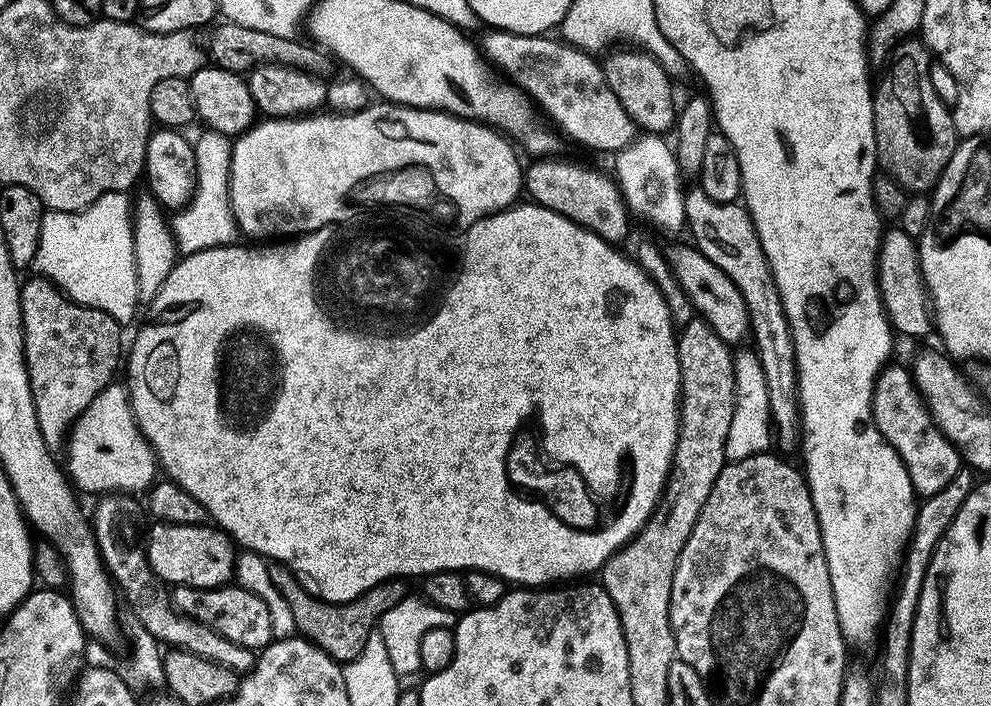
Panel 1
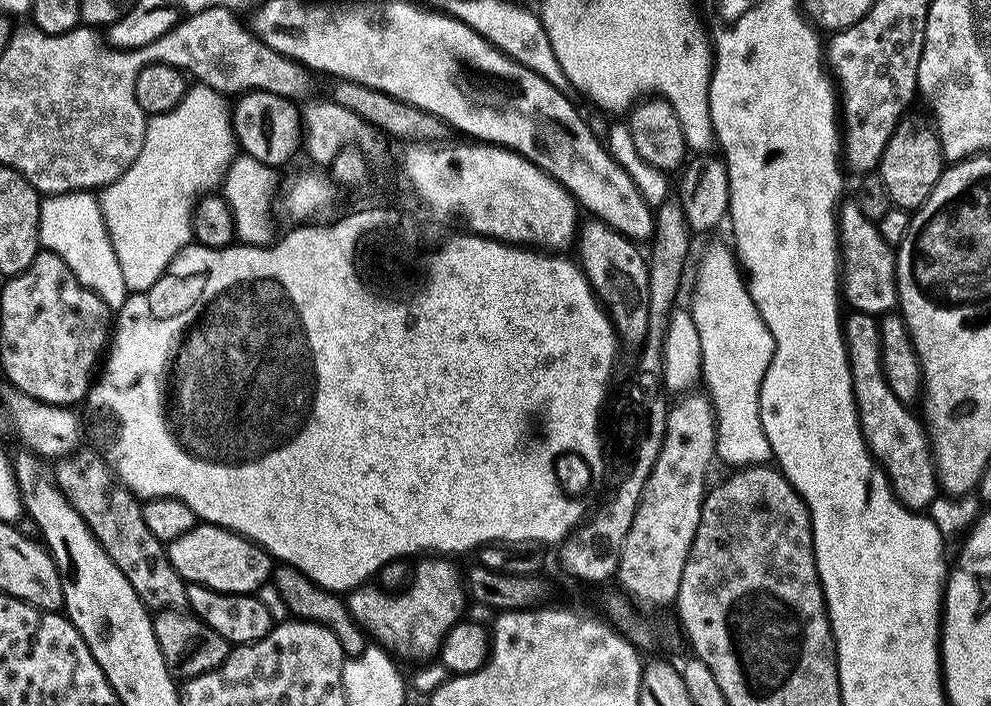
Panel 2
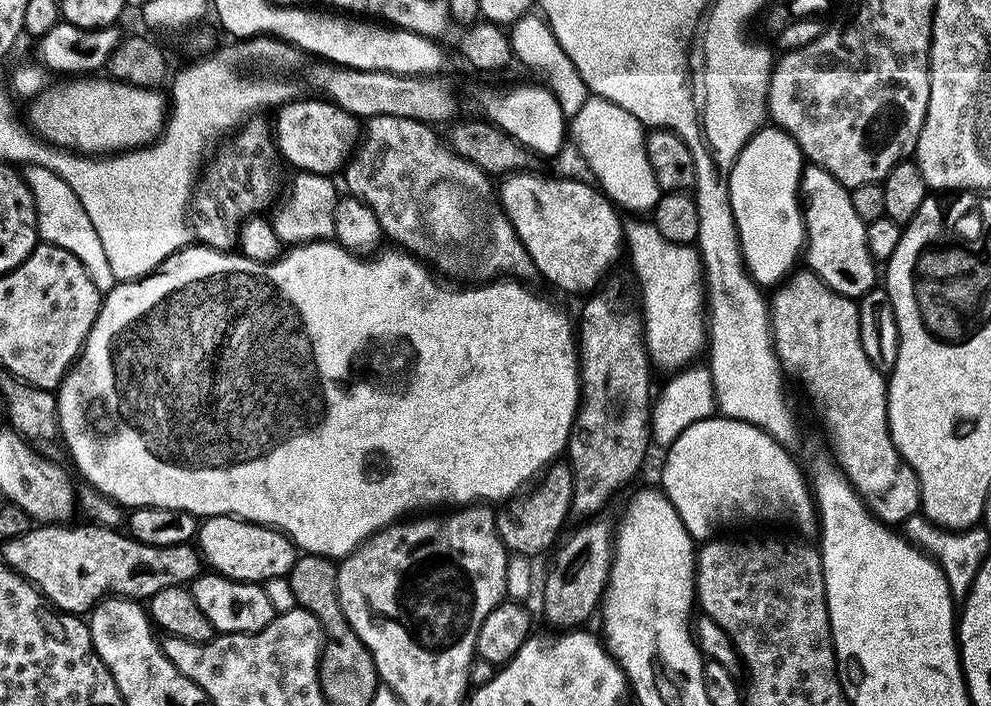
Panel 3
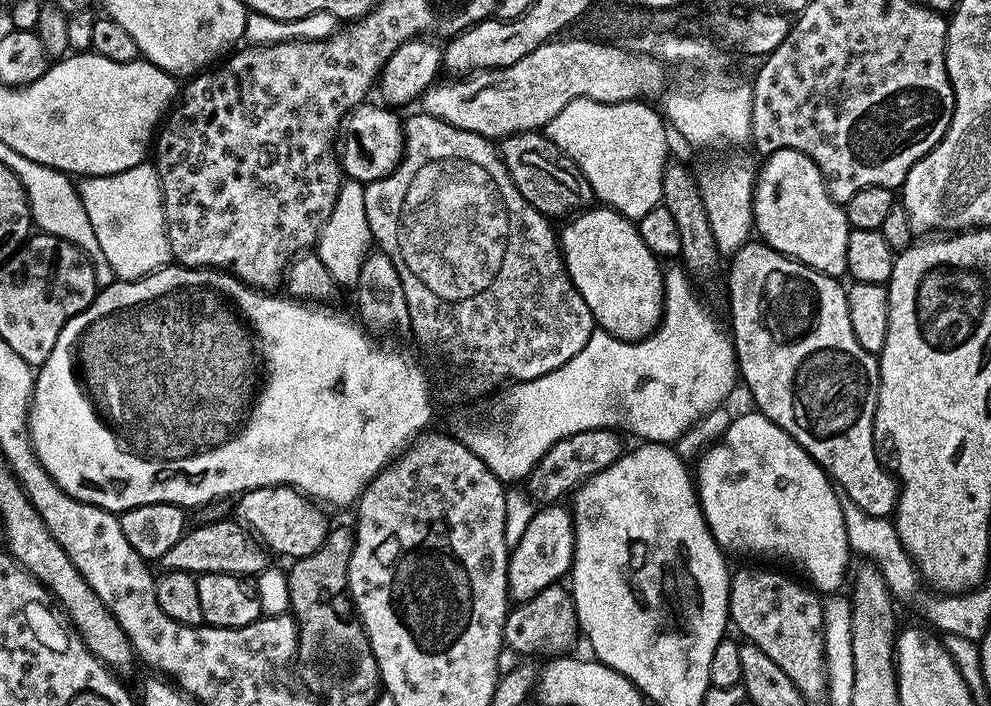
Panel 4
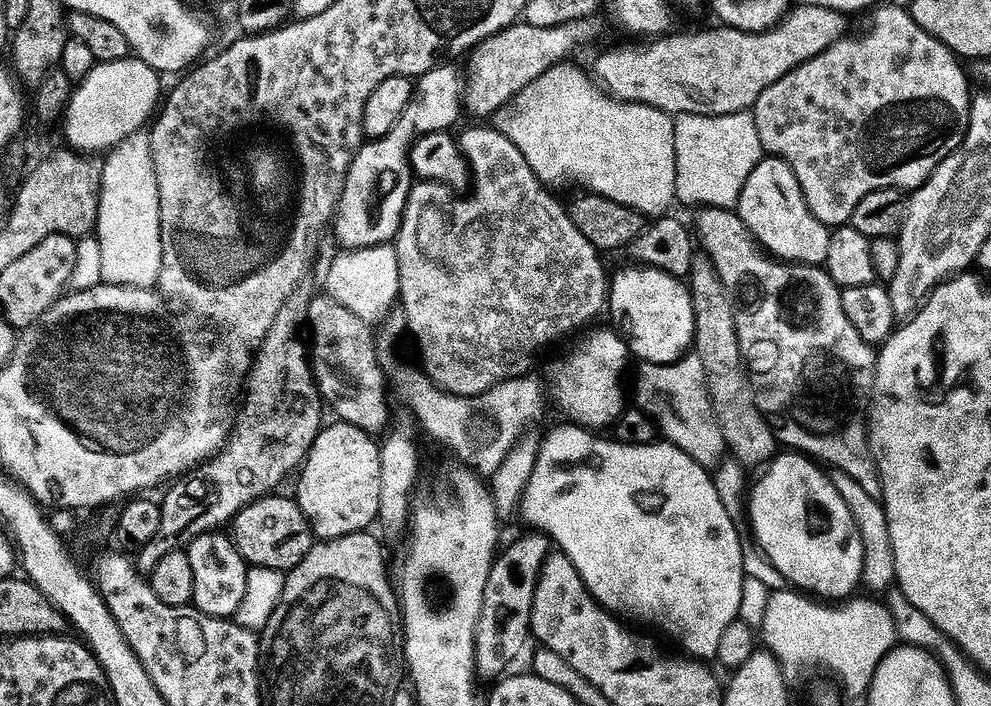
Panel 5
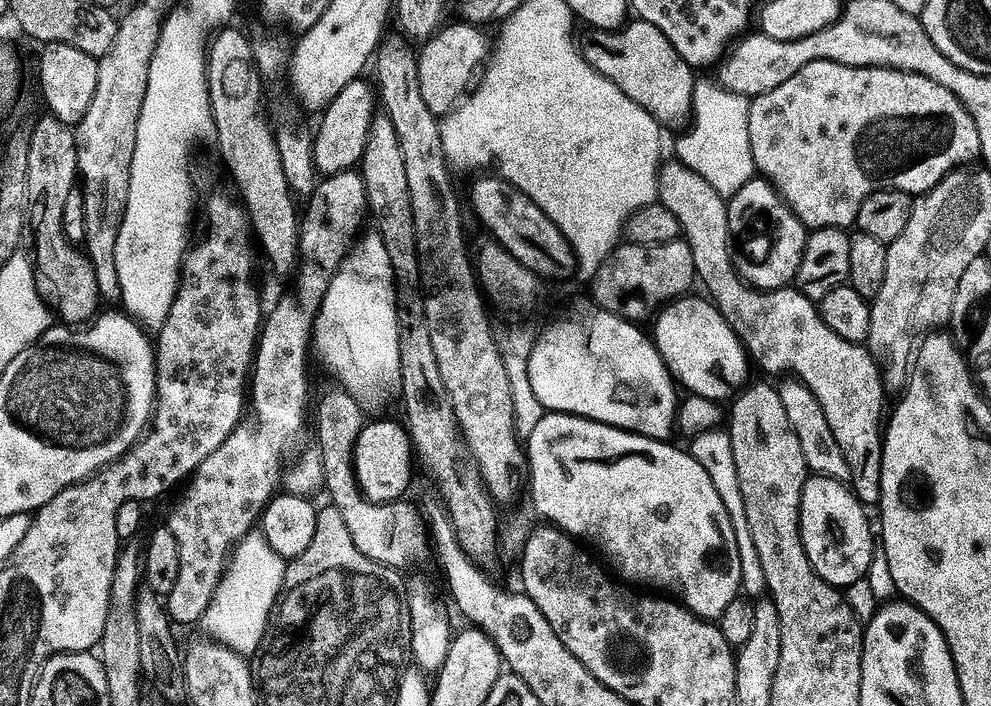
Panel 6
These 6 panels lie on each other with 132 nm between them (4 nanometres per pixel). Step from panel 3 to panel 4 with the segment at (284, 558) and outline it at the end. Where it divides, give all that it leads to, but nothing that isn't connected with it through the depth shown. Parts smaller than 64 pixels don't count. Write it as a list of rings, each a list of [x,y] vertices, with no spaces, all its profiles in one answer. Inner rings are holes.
[[[283,486],[259,488],[256,492],[247,493],[239,501],[240,512],[244,515],[243,527],[248,530],[256,527],[257,534],[264,539],[263,547],[272,556],[289,556],[289,561],[295,562],[314,554],[324,542],[326,528],[320,525],[320,520],[316,517],[317,509],[300,508],[300,500],[302,501],[302,496],[299,491]]]

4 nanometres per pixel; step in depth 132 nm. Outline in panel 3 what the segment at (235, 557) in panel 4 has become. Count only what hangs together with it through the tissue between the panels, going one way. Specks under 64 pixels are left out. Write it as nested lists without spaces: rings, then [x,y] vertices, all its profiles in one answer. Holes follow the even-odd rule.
[[[36,526],[28,534],[2,544],[3,563],[13,568],[23,580],[29,580],[40,591],[40,595],[58,612],[68,616],[87,617],[92,609],[105,598],[147,602],[170,586],[185,587],[196,580],[204,570],[203,557],[193,545],[180,547],[146,546],[133,540],[131,535],[114,528],[84,526]]]

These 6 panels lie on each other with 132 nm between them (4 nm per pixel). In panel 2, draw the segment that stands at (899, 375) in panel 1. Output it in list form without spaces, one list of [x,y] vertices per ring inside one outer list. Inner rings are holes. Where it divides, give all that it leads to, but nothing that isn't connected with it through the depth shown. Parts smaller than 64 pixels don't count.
[[[861,312],[849,315],[844,329],[848,341],[848,360],[852,363],[852,381],[860,429],[877,464],[884,469],[894,494],[911,512],[927,513],[931,504],[942,496],[936,458],[932,455],[930,437],[925,425],[911,416],[909,405],[903,404],[890,390],[882,363],[880,320]]]

